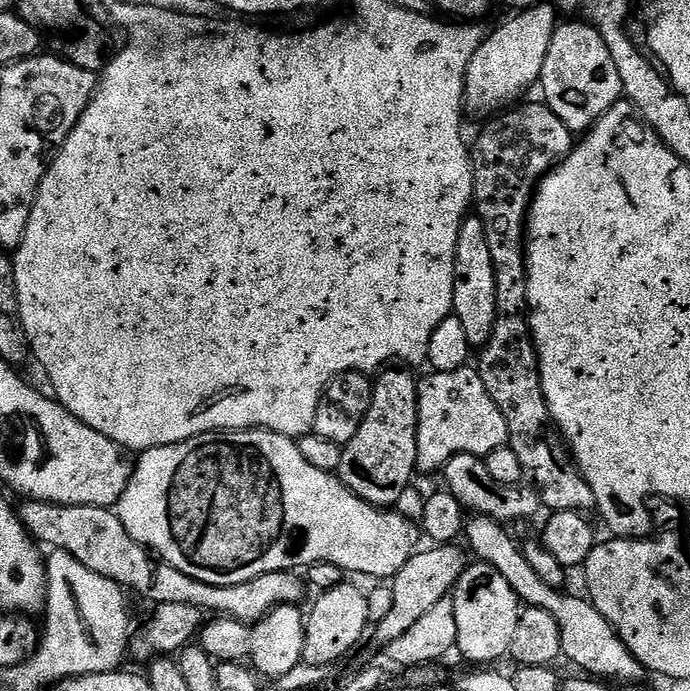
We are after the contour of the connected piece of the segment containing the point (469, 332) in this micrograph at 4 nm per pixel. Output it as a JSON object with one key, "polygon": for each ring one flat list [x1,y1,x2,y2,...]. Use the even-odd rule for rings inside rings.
{"polygon":[[475,214,464,217,458,230,458,246,454,254,454,315,462,322,462,334,469,349,479,350,490,338,498,314,498,294,494,278,494,258,490,258,490,242,486,242,486,226]]}

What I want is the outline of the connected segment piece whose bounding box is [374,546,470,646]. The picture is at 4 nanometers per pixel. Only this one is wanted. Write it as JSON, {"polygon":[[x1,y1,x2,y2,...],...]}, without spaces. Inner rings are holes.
{"polygon":[[460,546,429,547,429,552,421,551,412,555,406,566,402,566,402,570,398,570,396,575,391,577,390,587,394,594,394,606,388,617,382,618,382,622,374,628,380,646,386,646,400,638,402,634,406,634,406,630,410,630,410,626,414,626,418,618,424,617,429,610,434,610,438,602,449,599,456,583,460,581,461,574,470,563,469,553,463,547,462,549,456,547]]}

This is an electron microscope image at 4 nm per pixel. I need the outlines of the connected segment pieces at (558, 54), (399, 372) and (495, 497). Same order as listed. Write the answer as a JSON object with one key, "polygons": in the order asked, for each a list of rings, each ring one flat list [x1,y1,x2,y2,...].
{"polygons":[[[576,22,580,24,564,24,561,23,557,27,554,38,550,42,550,50,546,50,546,62,542,66,542,74,540,75,538,81,539,91,544,91,544,96,542,96,543,103,547,104,550,110,554,110,554,114,558,114,558,118,562,118,562,122,566,122,566,126,573,134,584,134,587,133,588,129,605,116,609,110,616,107,617,104,621,103,622,97,624,96,624,87,622,86,622,77,618,74,618,66,614,66,614,58,610,54,608,49,608,43,602,38,600,29,593,26,588,22]],[[388,366,375,377,370,410,366,410,358,434,342,445,342,462,338,469,340,481,373,508,391,509,399,505,402,494,413,487,412,475,421,459,418,454,420,385,417,377,412,377,407,370,404,366]],[[457,451,443,461,444,480,447,491,458,498,458,502,469,513,485,516,491,520,509,522,508,520,528,520,536,511,541,511,540,494,535,487,519,484,503,484,492,477,486,470,483,459,471,456,469,452]]]}

